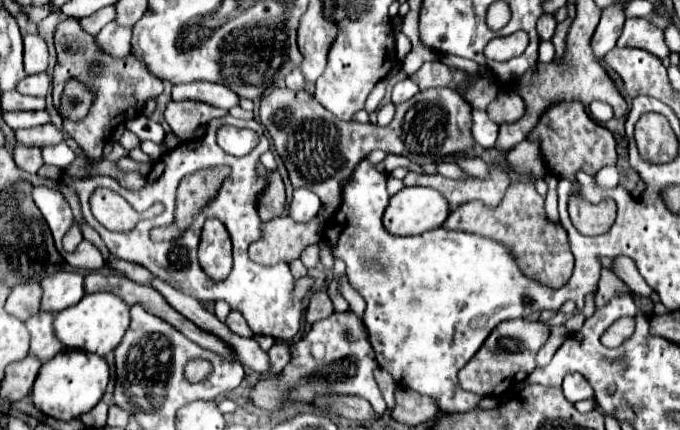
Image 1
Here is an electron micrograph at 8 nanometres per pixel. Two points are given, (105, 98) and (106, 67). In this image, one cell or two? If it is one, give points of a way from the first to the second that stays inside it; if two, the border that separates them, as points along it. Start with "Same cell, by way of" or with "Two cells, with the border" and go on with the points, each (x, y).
Same cell, by way of (110, 83)

